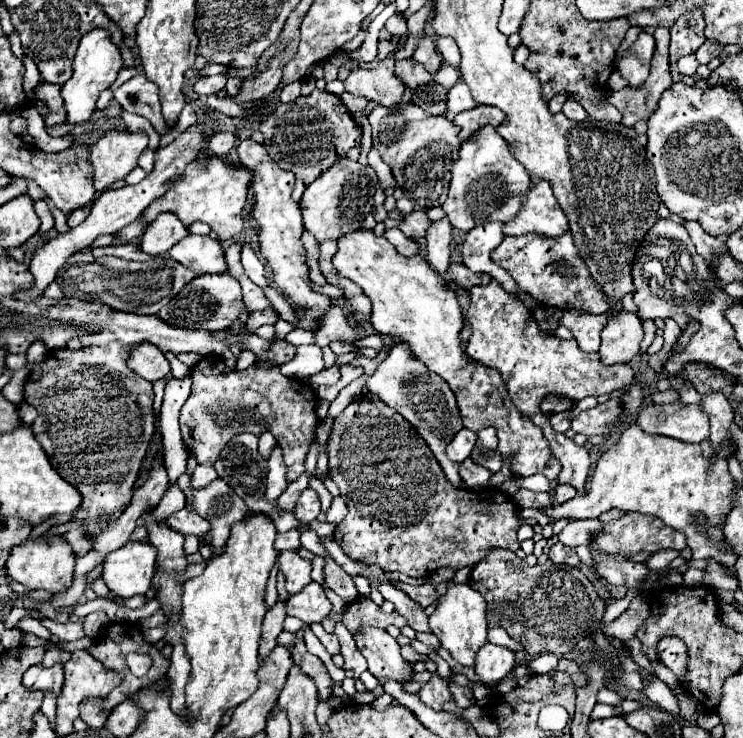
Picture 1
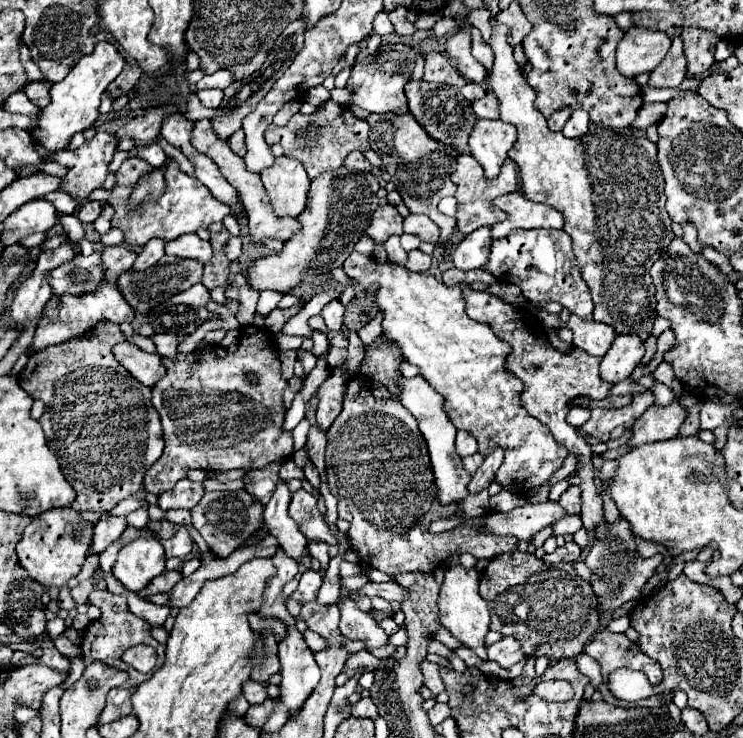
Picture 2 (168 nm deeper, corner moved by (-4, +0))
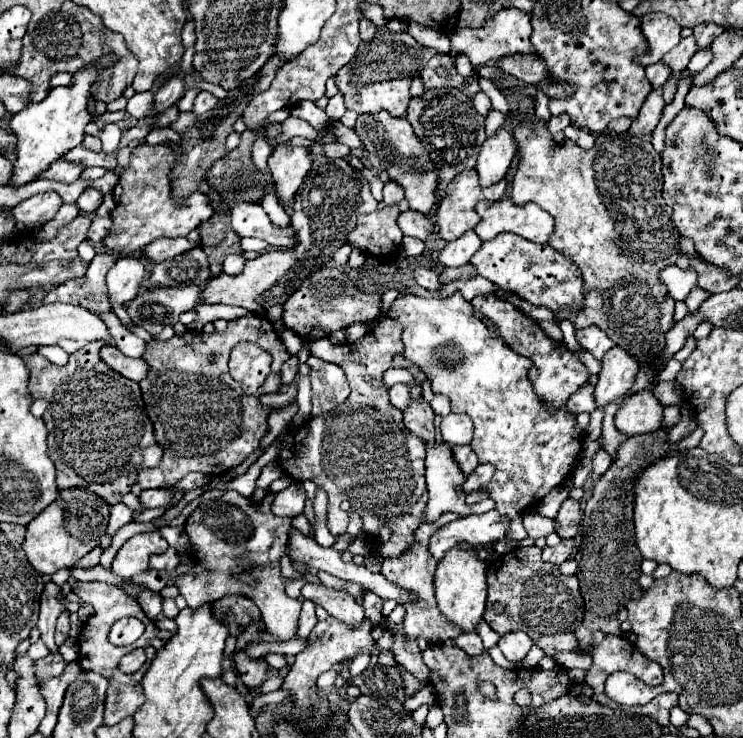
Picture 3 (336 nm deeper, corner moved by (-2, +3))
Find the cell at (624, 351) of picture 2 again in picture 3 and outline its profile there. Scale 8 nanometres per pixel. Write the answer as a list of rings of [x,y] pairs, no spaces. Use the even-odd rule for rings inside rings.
[[[611,348],[601,362],[603,370],[599,372],[599,382],[595,386],[595,402],[599,408],[627,394],[639,372],[639,364],[621,348]]]

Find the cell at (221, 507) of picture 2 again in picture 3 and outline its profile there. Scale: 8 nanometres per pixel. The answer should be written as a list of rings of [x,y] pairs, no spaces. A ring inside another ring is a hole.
[[[229,490],[219,500],[203,502],[185,522],[185,534],[189,536],[195,558],[195,564],[191,568],[193,574],[189,570],[187,574],[179,576],[175,580],[175,586],[179,588],[181,596],[187,600],[187,606],[191,610],[211,604],[213,600],[219,600],[227,594],[241,594],[251,598],[261,610],[265,630],[275,634],[283,642],[295,638],[297,634],[301,602],[285,594],[285,584],[279,568],[279,560],[287,546],[291,520],[269,514],[269,500],[273,500],[271,492],[263,498],[261,508],[253,508],[253,504],[249,504],[249,498]],[[237,556],[249,558],[251,566],[257,568],[257,574],[253,574],[257,578],[253,582],[239,580],[243,568],[235,560]]]

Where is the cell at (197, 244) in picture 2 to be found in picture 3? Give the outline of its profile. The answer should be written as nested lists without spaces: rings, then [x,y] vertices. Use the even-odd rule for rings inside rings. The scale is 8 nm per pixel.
[[[161,238],[161,240],[155,240],[153,244],[147,244],[145,250],[141,252],[141,256],[151,260],[153,264],[157,264],[157,262],[171,260],[173,256],[179,256],[195,246],[197,244],[189,242],[187,238]]]

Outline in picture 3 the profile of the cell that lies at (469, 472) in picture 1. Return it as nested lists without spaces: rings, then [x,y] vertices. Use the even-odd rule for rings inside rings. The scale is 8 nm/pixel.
[[[451,446],[451,452],[453,452],[453,458],[457,460],[457,466],[461,468],[465,476],[469,476],[469,472],[473,472],[479,466],[471,446]]]

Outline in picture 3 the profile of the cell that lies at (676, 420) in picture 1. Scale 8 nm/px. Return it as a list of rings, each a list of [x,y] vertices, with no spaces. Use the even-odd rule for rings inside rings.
[[[649,388],[629,394],[629,398],[623,400],[623,404],[615,414],[615,426],[625,436],[653,432],[653,428],[657,428],[661,420],[663,420],[663,406],[649,392]]]

